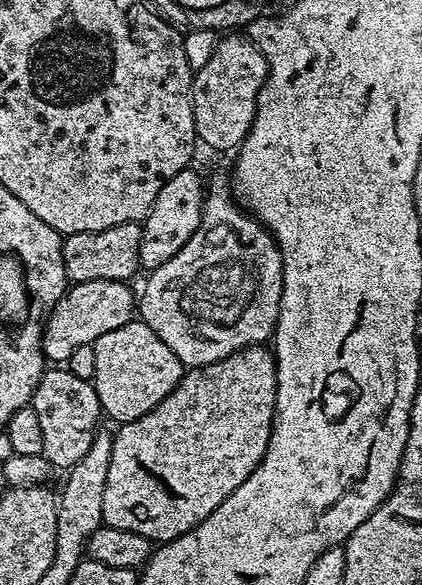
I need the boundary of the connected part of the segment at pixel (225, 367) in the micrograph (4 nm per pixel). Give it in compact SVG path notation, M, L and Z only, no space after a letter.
M262 344L246 346L235 354L229 354L224 360L216 360L207 366L187 369L183 373L182 379L176 384L176 388L172 392L168 392L168 396L164 400L160 400L160 404L156 404L156 408L152 408L152 412L144 412L144 416L140 416L136 420L123 422L113 431L112 464L108 464L108 484L104 488L103 523L112 528L136 532L140 536L149 538L154 544L171 542L173 538L178 538L199 526L223 500L232 496L232 492L236 492L236 488L240 488L240 484L244 484L244 480L248 480L248 476L260 464L270 443L277 383L274 351Z

